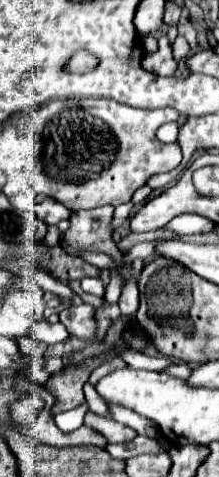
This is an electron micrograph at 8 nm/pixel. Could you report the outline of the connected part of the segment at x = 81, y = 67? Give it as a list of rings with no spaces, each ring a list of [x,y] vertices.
[[[79,50],[79,52],[75,52],[75,54],[67,60],[65,68],[67,68],[67,72],[71,72],[71,74],[87,74],[87,72],[91,72],[97,64],[99,64],[99,58],[97,58],[95,54],[91,54],[91,52],[87,52],[87,50]]]

